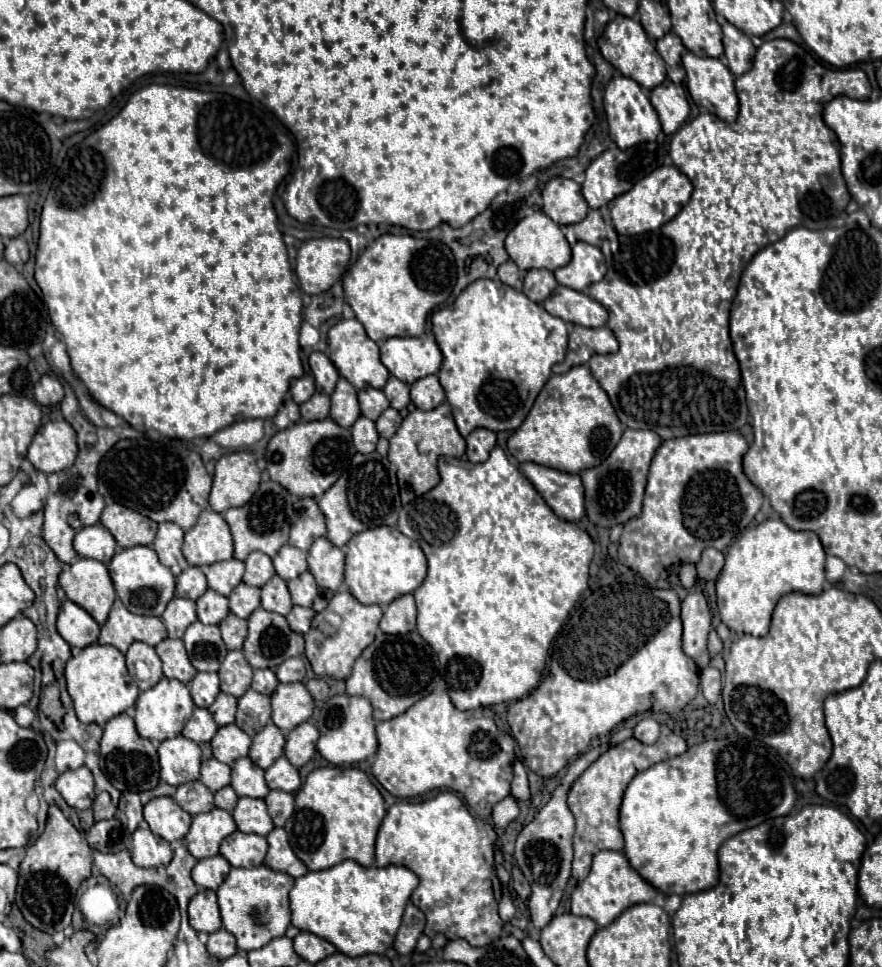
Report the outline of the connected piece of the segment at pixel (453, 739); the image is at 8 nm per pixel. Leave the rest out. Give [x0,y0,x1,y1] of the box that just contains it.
[373,691,515,819]

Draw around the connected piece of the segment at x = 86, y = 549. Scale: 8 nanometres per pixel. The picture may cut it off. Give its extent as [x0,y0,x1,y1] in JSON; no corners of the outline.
[73,525,117,565]

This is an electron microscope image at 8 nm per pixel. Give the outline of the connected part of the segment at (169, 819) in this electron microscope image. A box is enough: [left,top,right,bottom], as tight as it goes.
[143,797,191,841]

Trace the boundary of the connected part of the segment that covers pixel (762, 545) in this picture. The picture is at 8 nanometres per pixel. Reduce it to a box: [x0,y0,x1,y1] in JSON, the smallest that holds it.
[715,519,825,637]

